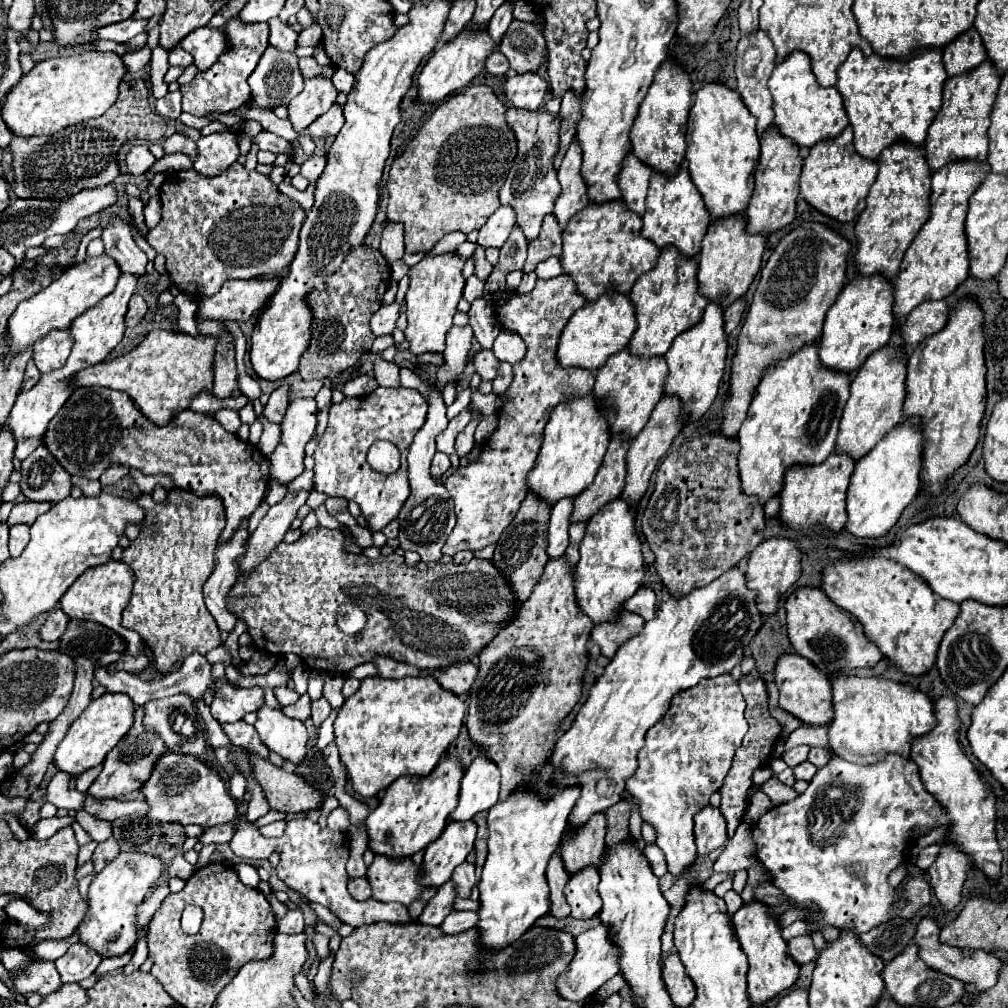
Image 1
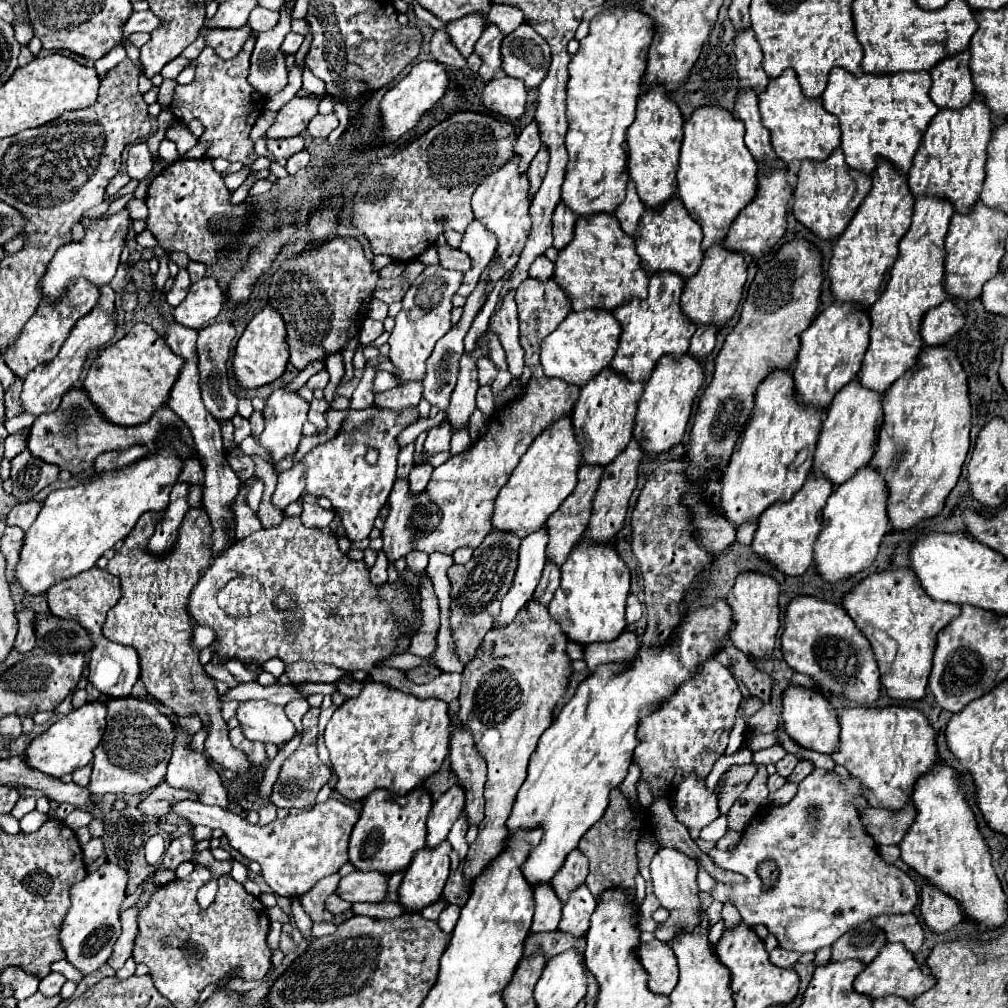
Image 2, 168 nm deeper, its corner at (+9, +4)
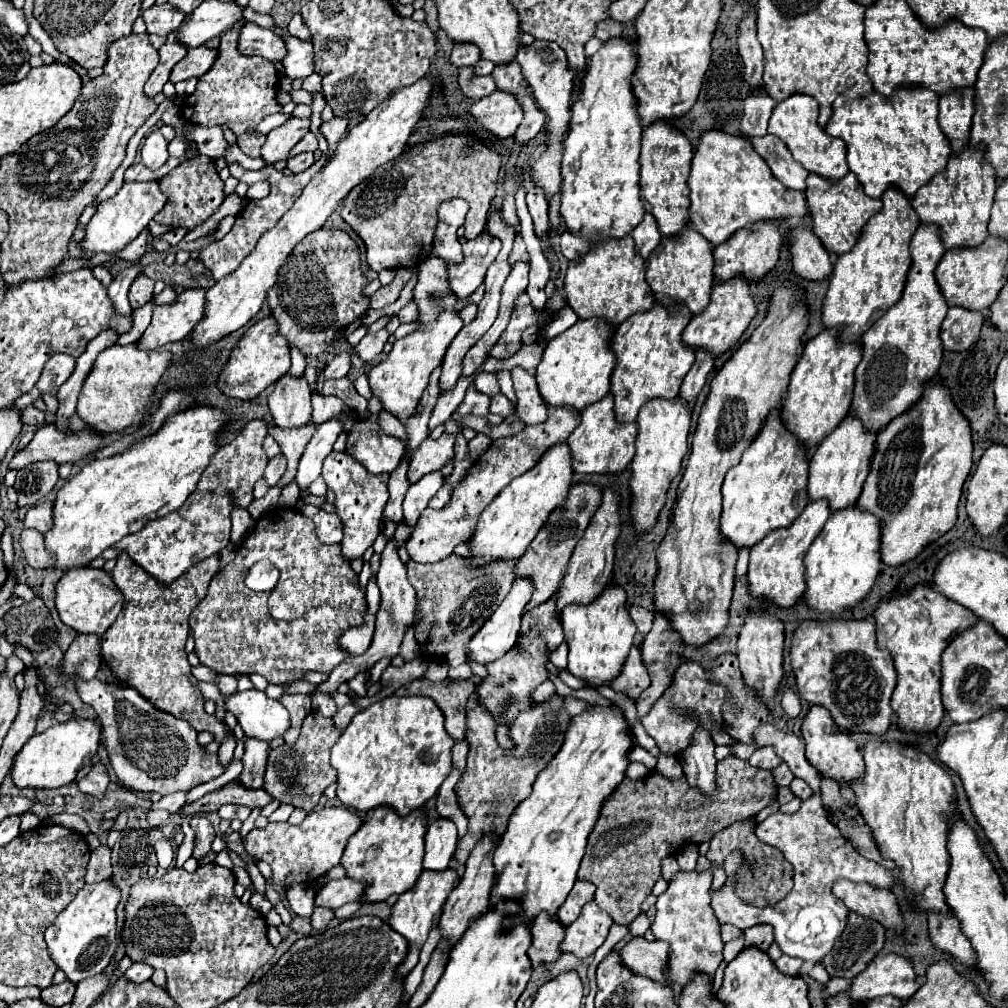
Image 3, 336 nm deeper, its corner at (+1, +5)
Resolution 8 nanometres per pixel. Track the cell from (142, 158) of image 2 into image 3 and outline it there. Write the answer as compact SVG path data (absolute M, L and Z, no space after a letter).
M159 131L151 133L143 147L141 147L141 163L151 169L151 171L157 171L159 167L163 167L163 163L169 159L169 153L167 153L167 141L163 139L163 135Z

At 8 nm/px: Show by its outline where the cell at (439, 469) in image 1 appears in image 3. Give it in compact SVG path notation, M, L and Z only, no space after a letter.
M437 471L437 473L427 473L425 477L421 477L417 483L409 487L405 503L403 503L403 511L411 527L417 523L423 509L429 507L431 497L441 489L441 485L443 485L443 475Z

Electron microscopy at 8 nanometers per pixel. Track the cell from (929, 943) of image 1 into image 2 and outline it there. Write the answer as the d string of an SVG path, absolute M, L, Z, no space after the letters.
M911 914L875 916L873 924L883 928L887 942L899 942L909 952L917 952L923 944L923 928L921 928L919 920L911 920Z

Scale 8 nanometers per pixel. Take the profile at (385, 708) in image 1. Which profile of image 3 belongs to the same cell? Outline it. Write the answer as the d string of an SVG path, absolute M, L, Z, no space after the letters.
M385 697L359 711L331 749L331 765L339 777L337 797L357 811L389 805L407 815L431 799L451 773L453 745L443 727L443 711L431 697Z

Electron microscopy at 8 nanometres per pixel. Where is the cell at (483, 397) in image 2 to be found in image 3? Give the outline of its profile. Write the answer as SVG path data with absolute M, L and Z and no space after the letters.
M469 385L467 389L467 395L463 399L463 403L457 407L457 413L459 415L465 415L465 413L473 413L473 415L487 415L489 413L489 395L477 391L473 385Z

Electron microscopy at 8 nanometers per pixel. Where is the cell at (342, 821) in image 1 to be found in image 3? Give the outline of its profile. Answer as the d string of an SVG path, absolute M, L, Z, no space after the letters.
M311 711L303 721L301 735L295 745L283 745L269 751L269 763L263 785L265 791L271 797L277 797L281 803L291 803L293 807L311 811L319 803L323 791L337 781L337 771L329 763L329 753L337 737L339 731L335 731L333 719L327 719L321 713Z

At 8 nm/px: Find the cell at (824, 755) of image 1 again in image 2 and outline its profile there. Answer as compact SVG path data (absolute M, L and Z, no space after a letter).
M799 762L797 766L795 766L795 770L793 770L793 774L787 778L789 782L801 782L805 776L809 776L813 772L813 764L811 762Z

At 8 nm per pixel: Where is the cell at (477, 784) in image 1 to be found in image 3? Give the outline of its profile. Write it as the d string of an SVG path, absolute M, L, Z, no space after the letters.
M439 817L433 821L425 835L425 859L423 869L443 871L457 849L457 827L451 819Z

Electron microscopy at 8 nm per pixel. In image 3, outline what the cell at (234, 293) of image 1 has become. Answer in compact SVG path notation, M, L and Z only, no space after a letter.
M205 287L185 289L175 303L157 305L153 311L153 319L139 339L139 347L157 349L171 341L179 341L187 337L193 327L205 317Z

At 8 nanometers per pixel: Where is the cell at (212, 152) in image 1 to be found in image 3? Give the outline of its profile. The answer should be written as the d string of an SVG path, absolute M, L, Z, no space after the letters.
M241 25L227 31L227 35L221 35L219 53L213 67L203 77L199 77L197 91L183 99L181 113L189 123L195 125L203 125L203 127L211 127L219 123L229 125L231 131L237 135L239 149L249 157L261 157L265 135L249 133L249 127L255 127L261 123L263 117L281 111L281 105L275 101L279 75L275 67L271 67L271 61L263 57L245 57L237 51L239 29Z

